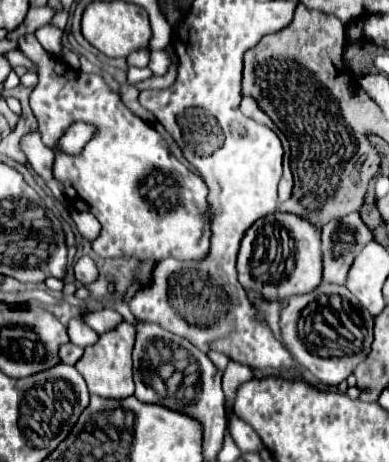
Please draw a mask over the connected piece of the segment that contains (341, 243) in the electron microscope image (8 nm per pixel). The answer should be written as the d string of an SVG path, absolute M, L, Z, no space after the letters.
M359 212L323 226L323 282L345 284L347 272L365 244L373 240Z

